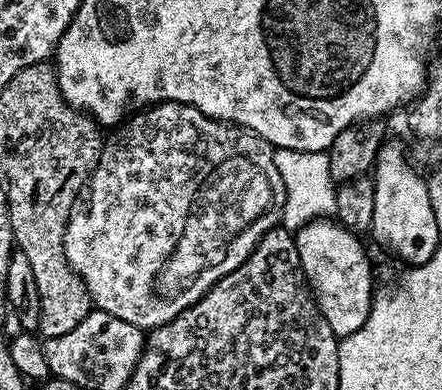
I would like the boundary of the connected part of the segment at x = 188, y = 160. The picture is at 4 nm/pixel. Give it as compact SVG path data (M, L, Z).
M163 101L161 105L151 105L127 117L111 133L114 134L111 137L109 134L108 140L103 144L100 159L96 163L93 175L90 176L84 204L75 208L66 224L64 235L66 262L85 283L91 302L97 308L108 315L116 315L116 319L124 319L124 323L132 323L140 330L149 331L176 319L177 315L174 313L176 307L172 303L152 303L150 295L130 297L130 291L132 287L136 287L138 293L144 291L142 281L150 283L150 277L154 275L156 267L160 265L168 249L174 245L174 241L182 235L194 201L198 199L202 189L210 183L210 179L204 179L206 171L214 163L232 155L234 151L242 151L244 147L260 147L260 161L264 155L270 181L278 193L278 203L286 198L284 179L280 179L280 171L276 171L274 159L268 159L269 144L263 137L258 137L250 130L237 125L217 121L215 117L206 117L191 105L181 105L175 101Z

